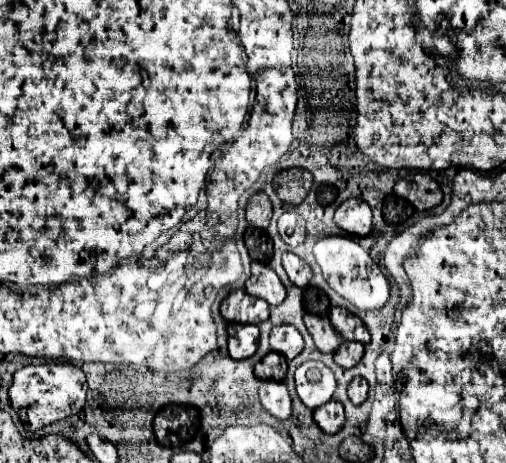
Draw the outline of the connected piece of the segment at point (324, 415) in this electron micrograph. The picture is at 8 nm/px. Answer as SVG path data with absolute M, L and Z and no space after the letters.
M330 400L328 404L322 404L320 408L314 410L314 422L326 432L326 434L336 434L344 426L344 406L340 402Z

